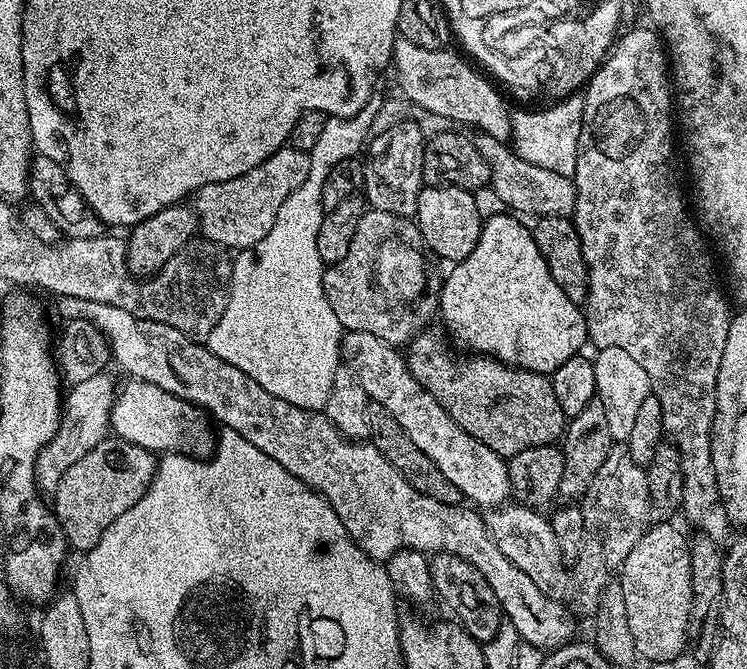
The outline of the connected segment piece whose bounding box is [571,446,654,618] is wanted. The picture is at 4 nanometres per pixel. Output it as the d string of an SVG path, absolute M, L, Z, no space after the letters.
M613 446L610 454L606 454L606 462L598 466L598 474L594 474L579 505L584 533L582 550L574 562L574 588L577 592L571 608L577 617L595 617L602 590L619 573L626 554L634 550L634 542L648 531L648 511L651 513L653 508L645 465L634 462L627 447Z

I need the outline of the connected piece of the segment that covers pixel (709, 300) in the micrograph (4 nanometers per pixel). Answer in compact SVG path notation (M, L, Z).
M624 35L619 37L622 46L613 45L608 53L608 61L604 65L597 67L593 71L587 85L586 91L583 93L584 113L582 114L582 130L578 138L578 158L576 159L576 208L572 211L570 217L573 224L578 230L578 238L582 242L582 258L586 262L586 270L588 271L588 294L584 297L582 311L584 321L588 327L588 339L595 345L597 349L617 348L618 350L626 350L626 354L630 354L630 358L635 358L642 366L642 370L646 370L648 375L648 386L651 395L658 398L658 402L662 406L662 426L665 433L672 436L671 443L677 452L680 453L680 508L682 512L688 515L688 520L694 527L700 528L701 533L707 534L713 540L723 541L724 531L730 528L730 521L726 510L724 509L724 500L720 497L718 490L718 480L714 478L714 464L712 462L712 451L710 450L710 442L712 441L712 423L716 417L716 383L718 382L718 366L722 366L722 350L726 350L726 338L728 337L728 326L730 323L730 311L728 312L728 300L724 297L724 292L720 289L720 284L716 281L716 268L712 265L712 256L708 253L708 248L704 245L706 241L705 233L702 231L701 225L694 219L693 213L690 211L690 204L684 201L684 192L680 189L680 181L682 180L679 171L670 174L670 170L666 166L656 166L652 164L652 160L646 160L646 154L642 154L642 150L650 152L648 156L654 156L654 144L662 144L664 146L664 154L668 154L669 146L674 143L674 126L666 126L666 118L664 118L664 108L666 102L674 102L674 100L666 100L666 89L670 87L670 80L662 80L662 74L656 74L656 84L650 84L652 74L630 74L630 40Z

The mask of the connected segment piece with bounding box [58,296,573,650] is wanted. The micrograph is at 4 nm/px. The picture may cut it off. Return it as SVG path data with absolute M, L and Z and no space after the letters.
M62 296L59 297L58 304L60 304L61 314L64 315L66 319L85 320L86 323L92 324L88 326L91 326L95 331L103 334L105 340L108 341L108 351L114 364L117 364L122 371L129 372L127 374L129 377L150 382L154 386L158 386L162 390L166 390L170 394L182 398L186 402L195 404L197 408L207 413L213 421L221 420L221 425L223 425L224 428L229 428L238 434L242 434L242 438L246 438L246 442L250 442L252 448L262 450L262 454L270 454L270 458L274 458L274 462L278 462L278 466L290 470L290 474L294 474L294 478L298 478L305 486L315 490L317 494L319 494L319 496L321 496L321 498L323 498L324 501L334 510L334 514L338 514L342 526L346 526L346 530L350 534L352 541L354 541L355 544L371 558L371 560L387 562L395 552L402 550L403 548L413 548L414 550L418 550L425 554L435 554L437 552L454 554L458 558L470 562L474 566L474 570L478 570L482 574L482 578L486 578L486 582L490 582L490 586L494 590L494 598L498 598L501 613L506 617L507 623L512 624L514 630L518 630L518 634L522 634L522 638L526 638L526 642L530 642L530 646L534 646L541 650L551 650L554 648L561 648L564 644L569 643L569 641L573 639L573 617L566 611L565 605L555 600L551 600L546 594L542 594L542 590L538 590L538 586L534 586L534 581L532 581L525 572L518 570L518 566L514 566L514 562L510 562L510 558L506 558L506 554L502 554L502 550L498 550L494 538L490 538L488 527L484 525L484 516L481 515L475 507L461 506L460 504L443 504L434 498L426 498L426 494L418 494L418 490L414 490L410 486L410 482L406 482L406 478L402 478L402 474L398 474L398 470L394 470L394 466L390 466L390 462L386 462L384 455L382 455L381 452L372 445L372 443L346 439L346 437L332 425L330 418L325 416L323 411L315 412L309 408L294 406L282 398L274 398L266 390L262 390L262 386L258 386L258 382L254 382L254 378L250 378L250 374L242 374L242 370L238 370L238 366L230 366L230 362L218 358L218 354L214 354L208 349L207 343L201 342L199 339L187 336L186 334L182 334L182 330L174 330L174 326L166 326L162 322L154 322L153 320L143 320L134 314L130 314L130 310L122 310L114 302L103 304L102 301L96 299L100 298L74 298L73 296Z

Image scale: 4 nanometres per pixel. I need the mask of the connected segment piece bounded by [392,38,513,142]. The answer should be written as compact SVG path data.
M397 39L392 48L392 58L396 80L404 91L401 92L403 99L417 109L424 108L420 110L429 116L440 116L446 122L461 120L464 124L480 124L479 131L483 135L511 141L513 113L508 112L504 105L501 89L483 71L475 72L467 64L469 61L460 56L455 56L448 48L426 50L422 46L414 46L409 40Z

